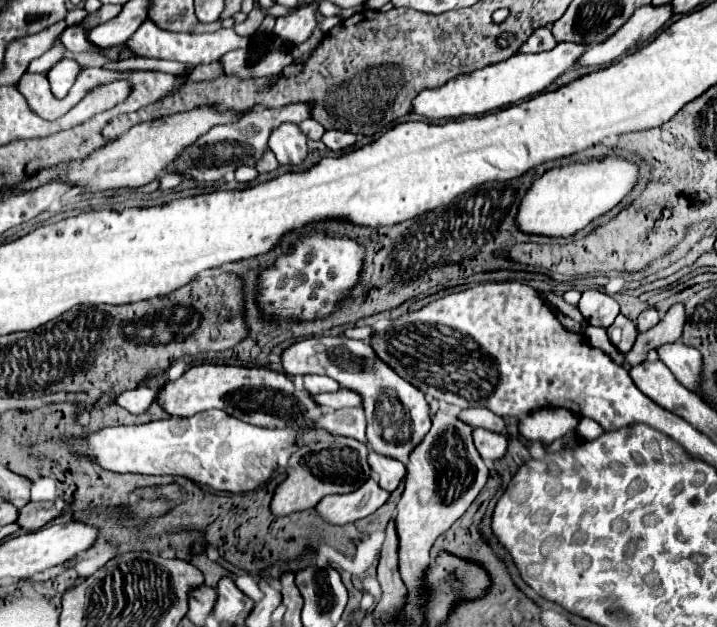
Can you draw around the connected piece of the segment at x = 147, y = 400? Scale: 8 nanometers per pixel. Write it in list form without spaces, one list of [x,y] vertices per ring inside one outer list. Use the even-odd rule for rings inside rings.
[[[137,386],[133,390],[125,390],[115,396],[115,404],[129,410],[131,414],[141,414],[145,412],[153,402],[155,402],[157,392],[147,388],[147,386]]]

